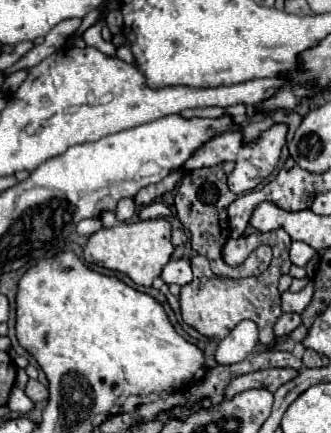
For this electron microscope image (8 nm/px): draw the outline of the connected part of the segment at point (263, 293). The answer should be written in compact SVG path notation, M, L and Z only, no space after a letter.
M274 230L274 232L266 232L260 234L260 242L272 246L274 258L270 262L270 266L258 274L258 276L250 276L250 278L218 278L212 274L210 264L204 256L196 254L190 260L194 278L190 284L182 286L180 292L180 308L182 308L182 318L186 324L190 324L192 328L196 328L200 334L210 336L210 338L226 338L226 334L230 334L230 330L242 322L242 320L254 320L260 328L260 342L262 344L270 344L274 340L274 324L278 320L278 316L282 314L280 310L280 292L278 292L278 278L288 274L290 270L290 258L288 258L288 246L290 246L290 236L284 230Z

